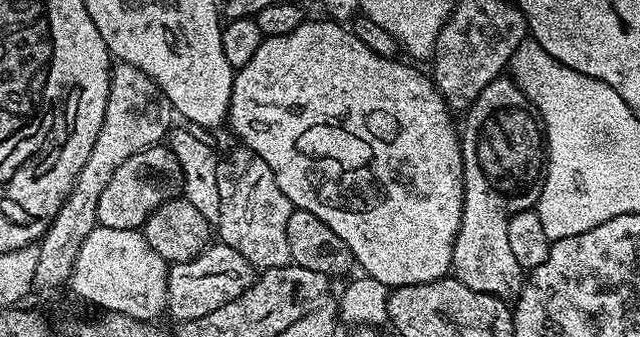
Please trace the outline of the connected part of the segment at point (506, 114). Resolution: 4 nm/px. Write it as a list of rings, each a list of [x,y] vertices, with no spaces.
[[[500,76],[496,80],[492,80],[492,84],[488,84],[488,88],[484,88],[484,92],[480,92],[480,96],[476,96],[476,100],[471,104],[470,109],[465,111],[464,118],[466,118],[466,123],[460,126],[460,141],[462,143],[462,215],[460,216],[460,228],[456,232],[454,251],[452,252],[452,274],[453,277],[459,278],[464,284],[468,284],[468,288],[472,288],[472,292],[488,292],[488,296],[514,300],[517,299],[522,290],[524,271],[521,264],[517,262],[512,248],[508,245],[508,220],[511,214],[524,212],[538,205],[538,197],[544,188],[544,180],[546,179],[546,160],[548,157],[546,140],[548,135],[542,125],[542,119],[538,116],[538,110],[530,103],[528,96],[524,96],[524,92],[516,85],[514,79],[509,76]]]

